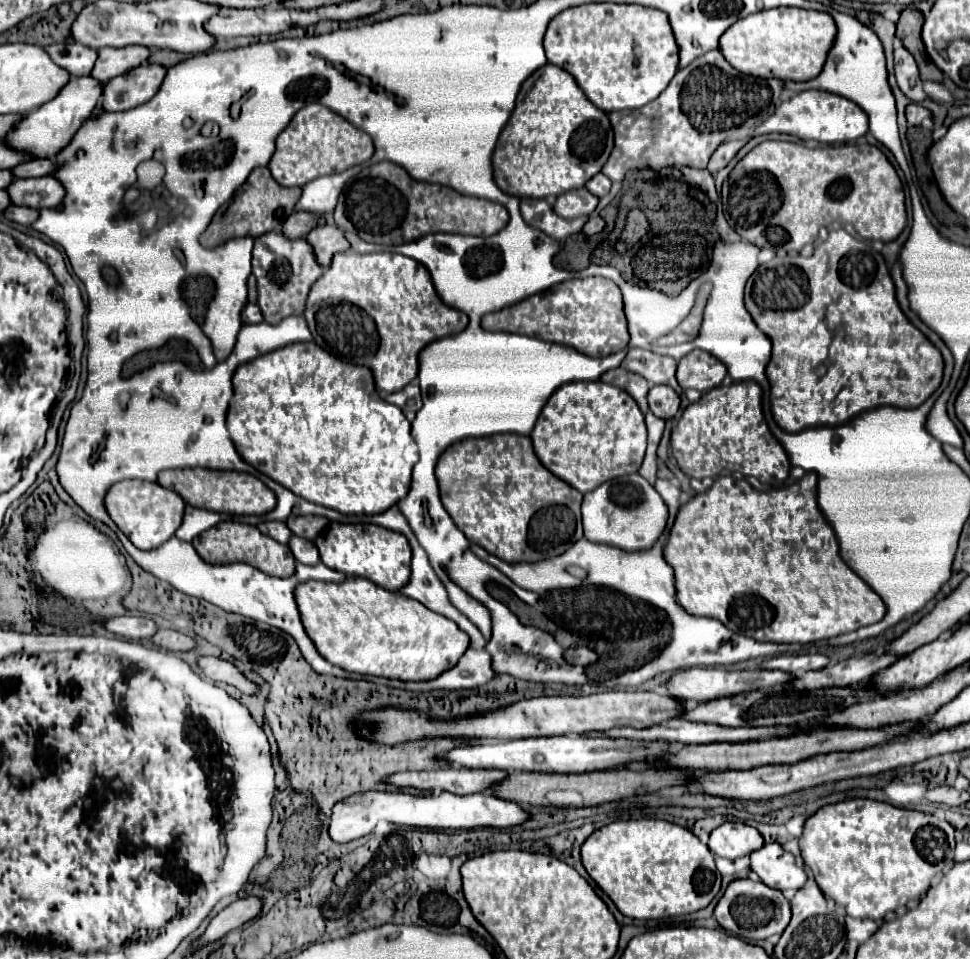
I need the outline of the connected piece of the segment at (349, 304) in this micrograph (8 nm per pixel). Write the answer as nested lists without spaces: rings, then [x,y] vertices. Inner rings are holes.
[[[353,250],[333,256],[331,268],[315,282],[315,286],[311,286],[303,316],[313,340],[343,362],[371,368],[377,388],[383,392],[397,392],[411,384],[417,378],[419,352],[437,338],[463,332],[469,324],[467,314],[441,302],[433,288],[429,270],[421,262],[391,252],[357,254]]]

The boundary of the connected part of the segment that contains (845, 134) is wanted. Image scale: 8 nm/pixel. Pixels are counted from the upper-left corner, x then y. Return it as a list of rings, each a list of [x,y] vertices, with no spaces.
[[[805,90],[775,110],[775,114],[763,124],[763,134],[769,132],[791,134],[801,140],[817,140],[825,144],[845,144],[865,136],[869,132],[869,124],[867,114],[855,102],[823,90]]]

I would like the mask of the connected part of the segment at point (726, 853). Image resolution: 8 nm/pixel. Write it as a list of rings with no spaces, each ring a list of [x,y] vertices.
[[[725,822],[711,832],[707,844],[715,856],[735,860],[759,850],[763,846],[763,836],[747,824]]]

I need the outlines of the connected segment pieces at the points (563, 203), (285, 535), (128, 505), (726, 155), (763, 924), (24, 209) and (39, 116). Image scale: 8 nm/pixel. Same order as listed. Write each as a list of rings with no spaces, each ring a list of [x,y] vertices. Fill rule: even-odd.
[[[579,188],[575,192],[565,192],[557,196],[557,202],[553,204],[555,214],[561,218],[577,218],[577,216],[589,216],[597,208],[599,198],[587,192],[585,188]]]
[[[263,522],[257,526],[263,534],[267,534],[269,538],[277,540],[279,544],[287,544],[291,540],[291,530],[287,530],[285,522]]]
[[[121,480],[113,484],[105,496],[105,508],[125,536],[141,550],[151,550],[167,542],[183,522],[185,502],[173,490],[149,480]]]
[[[725,142],[725,144],[719,146],[719,148],[715,150],[715,154],[711,156],[707,170],[709,170],[711,174],[717,174],[721,168],[725,168],[725,166],[729,164],[729,160],[731,160],[735,154],[737,154],[735,142]]]
[[[733,880],[727,886],[719,904],[715,906],[715,918],[729,934],[755,942],[755,940],[765,940],[773,934],[783,934],[783,930],[791,920],[791,908],[781,890],[769,888],[763,882]]]
[[[11,204],[7,210],[5,210],[5,216],[17,224],[23,224],[23,226],[29,226],[33,224],[37,218],[39,218],[39,210],[35,208],[29,208],[29,206],[15,206]]]
[[[93,76],[71,78],[71,82],[61,90],[59,96],[55,96],[51,102],[43,104],[33,114],[25,116],[23,122],[21,122],[21,126],[15,128],[11,132],[11,136],[7,136],[5,140],[11,142],[11,146],[15,146],[19,150],[31,152],[33,158],[43,158],[43,156],[57,154],[67,142],[71,142],[71,138],[75,136],[75,132],[79,130],[79,126],[85,120],[89,120],[91,110],[97,106],[101,92],[103,92],[103,86]]]

